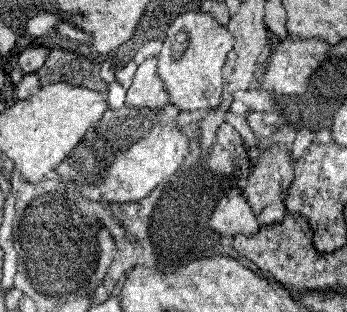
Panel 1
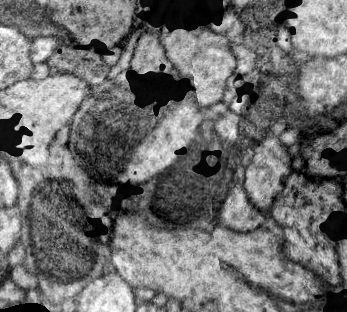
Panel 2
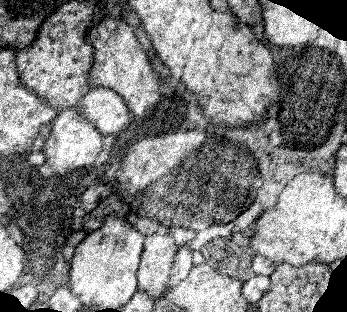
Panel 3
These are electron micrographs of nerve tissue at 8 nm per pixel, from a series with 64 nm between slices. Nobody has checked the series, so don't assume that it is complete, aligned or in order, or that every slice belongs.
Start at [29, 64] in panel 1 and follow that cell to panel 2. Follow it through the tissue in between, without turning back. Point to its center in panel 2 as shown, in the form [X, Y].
[41, 47]

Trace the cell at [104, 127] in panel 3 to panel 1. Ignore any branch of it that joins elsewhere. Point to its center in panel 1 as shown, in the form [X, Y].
[232, 218]

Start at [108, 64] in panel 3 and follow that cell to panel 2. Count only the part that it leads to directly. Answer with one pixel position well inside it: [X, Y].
[255, 255]

